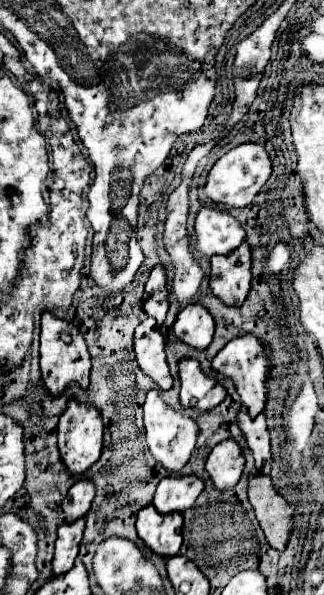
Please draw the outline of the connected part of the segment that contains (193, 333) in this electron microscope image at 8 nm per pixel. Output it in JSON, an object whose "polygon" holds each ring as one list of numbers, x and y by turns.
{"polygon":[[189,303,179,311,173,331,189,347,207,349,215,331,213,317,201,307,201,303]]}

